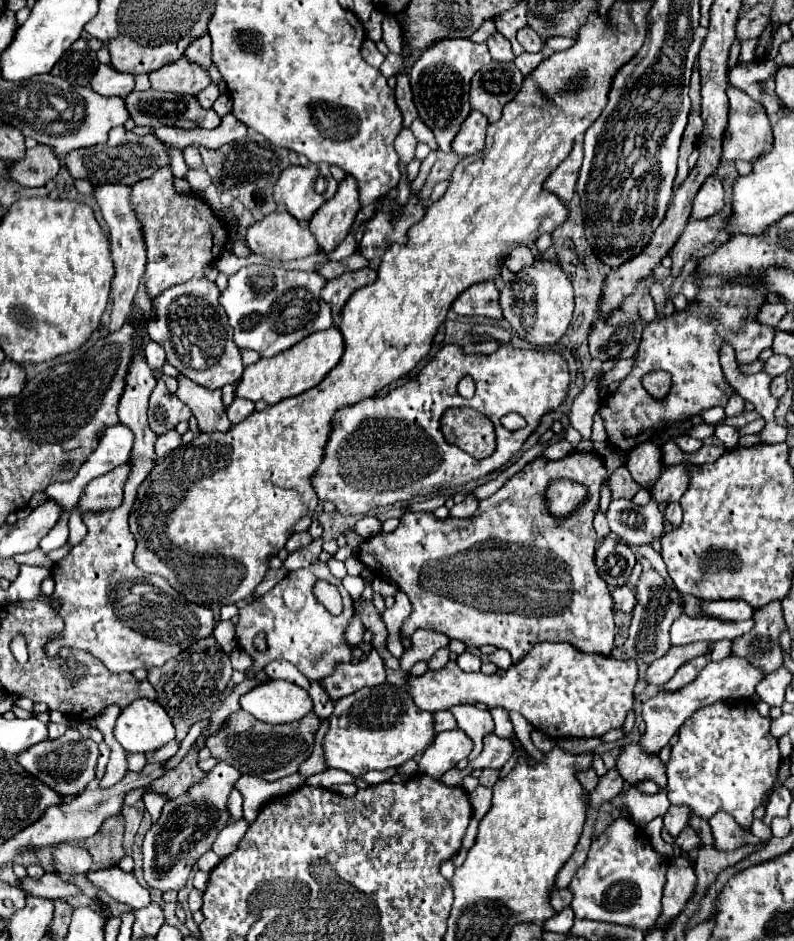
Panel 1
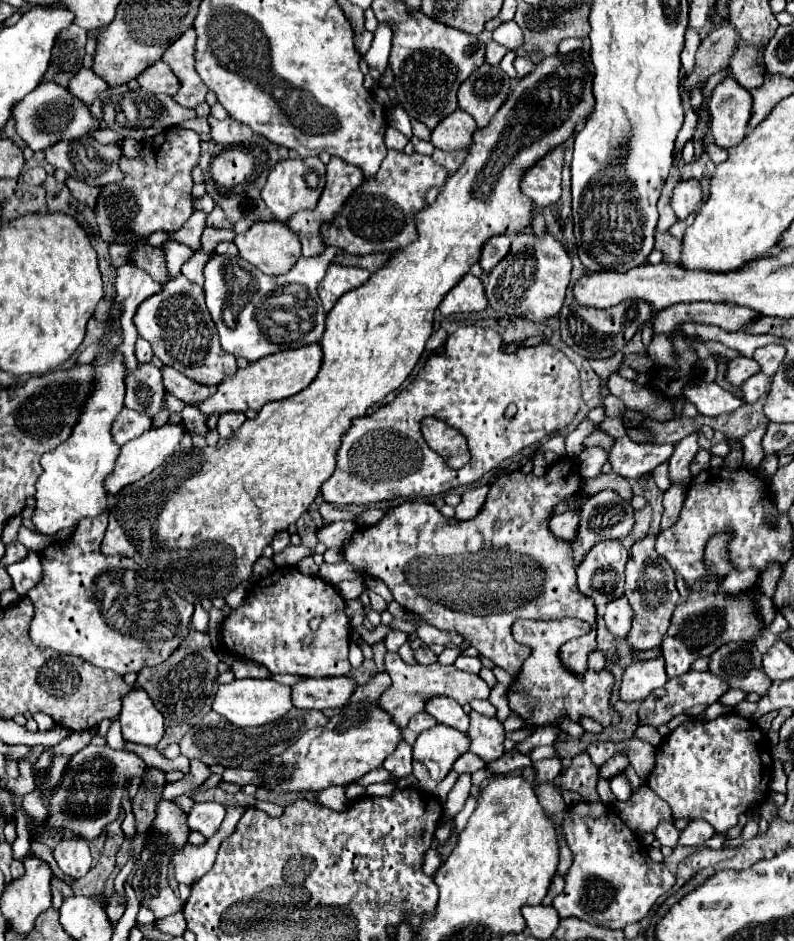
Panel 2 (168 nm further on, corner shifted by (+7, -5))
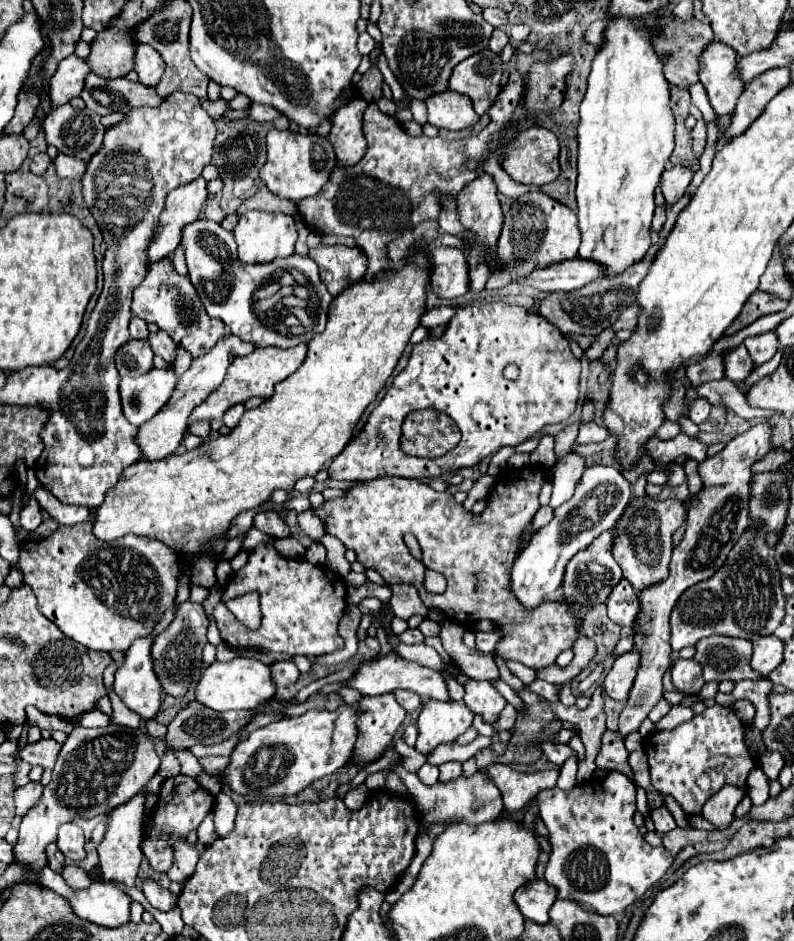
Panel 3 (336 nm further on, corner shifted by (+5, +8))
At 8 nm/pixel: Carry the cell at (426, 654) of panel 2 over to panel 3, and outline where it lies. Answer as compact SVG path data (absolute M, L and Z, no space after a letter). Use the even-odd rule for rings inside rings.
M408 628L404 634L390 638L390 644L396 644L396 642L404 642L404 644L422 644L422 642L424 642L424 634L422 634L420 630L410 630L410 628Z

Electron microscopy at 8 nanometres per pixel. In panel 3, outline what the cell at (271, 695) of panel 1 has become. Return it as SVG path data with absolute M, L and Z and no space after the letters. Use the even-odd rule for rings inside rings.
M234 658L232 662L214 662L202 676L196 688L196 700L204 706L226 712L226 710L252 710L262 702L276 696L274 678L270 678L270 666L256 658Z

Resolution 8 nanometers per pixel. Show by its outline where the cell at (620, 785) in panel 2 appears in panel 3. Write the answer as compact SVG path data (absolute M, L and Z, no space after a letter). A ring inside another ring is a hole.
M612 770L604 780L588 780L572 790L542 790L536 800L552 844L546 882L558 890L558 898L574 900L584 910L602 916L622 914L674 862L666 848L646 844L634 826L636 786L622 772Z

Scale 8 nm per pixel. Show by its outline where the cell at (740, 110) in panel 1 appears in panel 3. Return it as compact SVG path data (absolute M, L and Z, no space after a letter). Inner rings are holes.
M712 42L712 46L708 46L706 52L700 56L700 82L704 84L704 88L708 92L708 98L710 98L710 104L720 118L722 116L730 118L730 114L734 114L734 106L736 106L744 86L746 86L738 78L736 70L738 70L738 56L734 54L734 50L730 46Z

